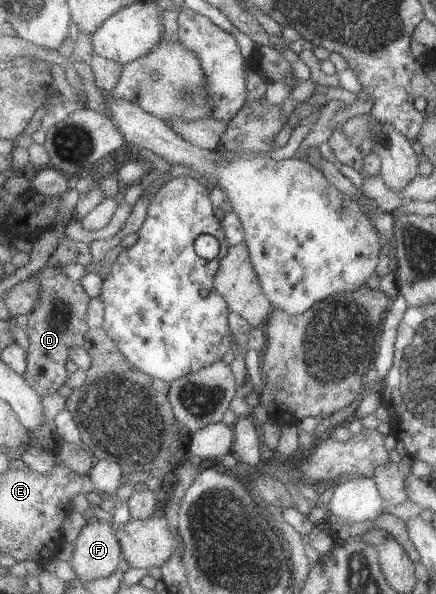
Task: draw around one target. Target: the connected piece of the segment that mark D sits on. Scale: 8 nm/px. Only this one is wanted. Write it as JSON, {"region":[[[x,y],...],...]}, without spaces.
{"region":[[[45,264],[29,278],[35,278],[39,282],[41,296],[33,314],[27,316],[29,346],[28,369],[25,377],[31,388],[45,398],[55,394],[63,384],[67,383],[70,376],[67,373],[70,350],[74,347],[83,347],[86,343],[86,334],[90,329],[87,322],[87,308],[89,308],[91,296],[81,286],[81,282],[71,280],[61,266]]]}

